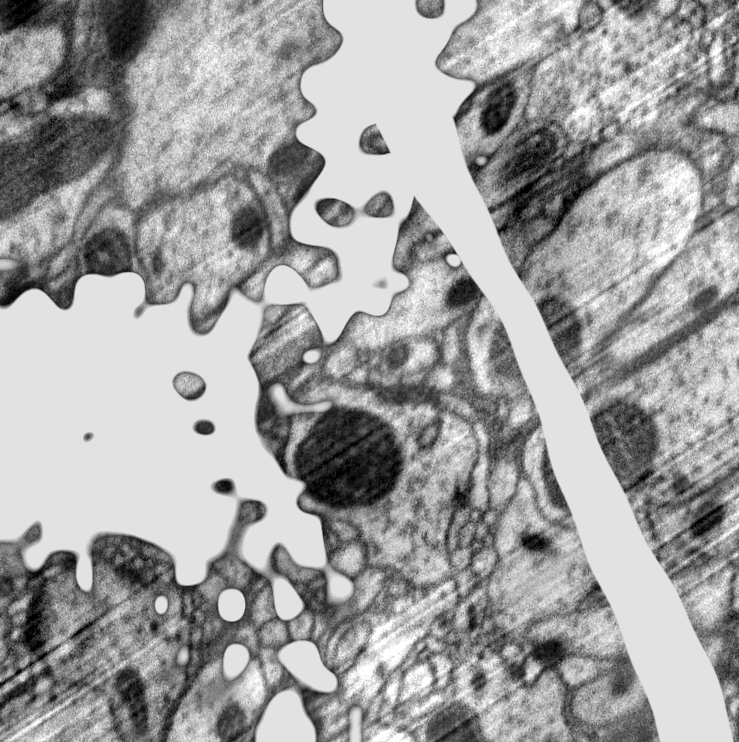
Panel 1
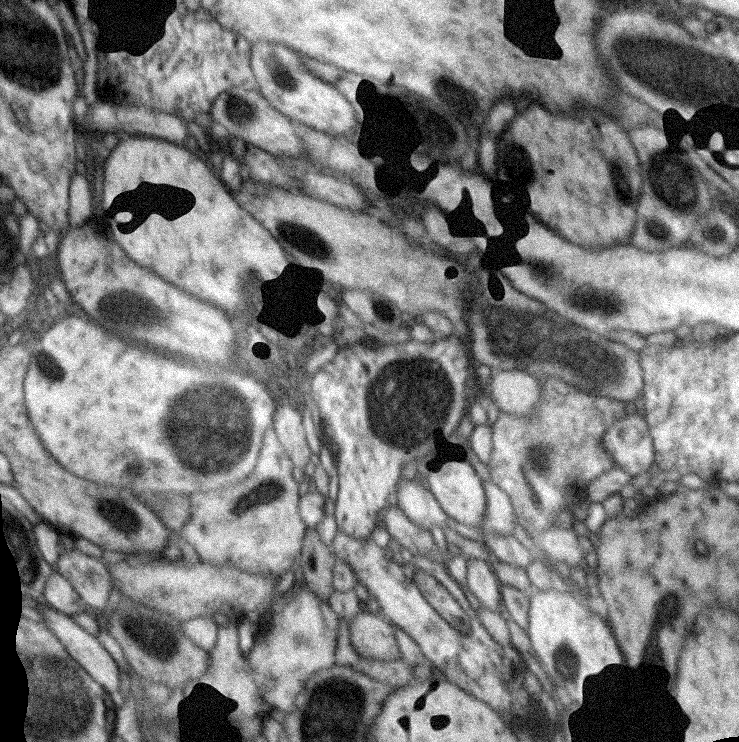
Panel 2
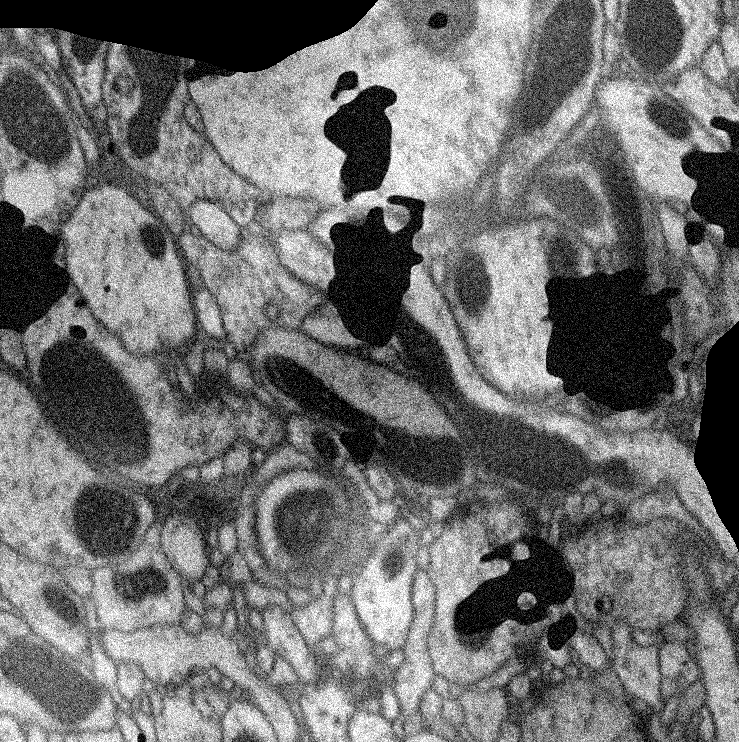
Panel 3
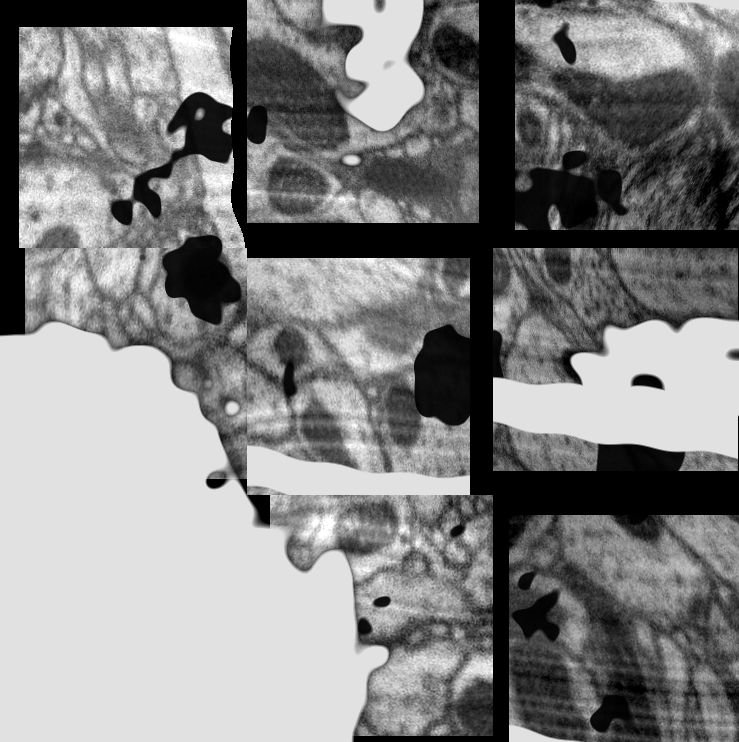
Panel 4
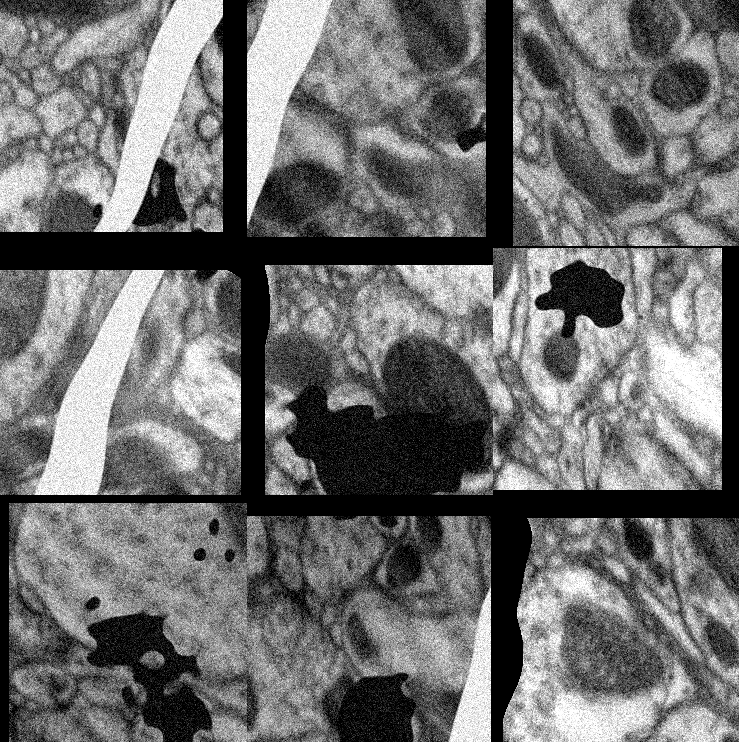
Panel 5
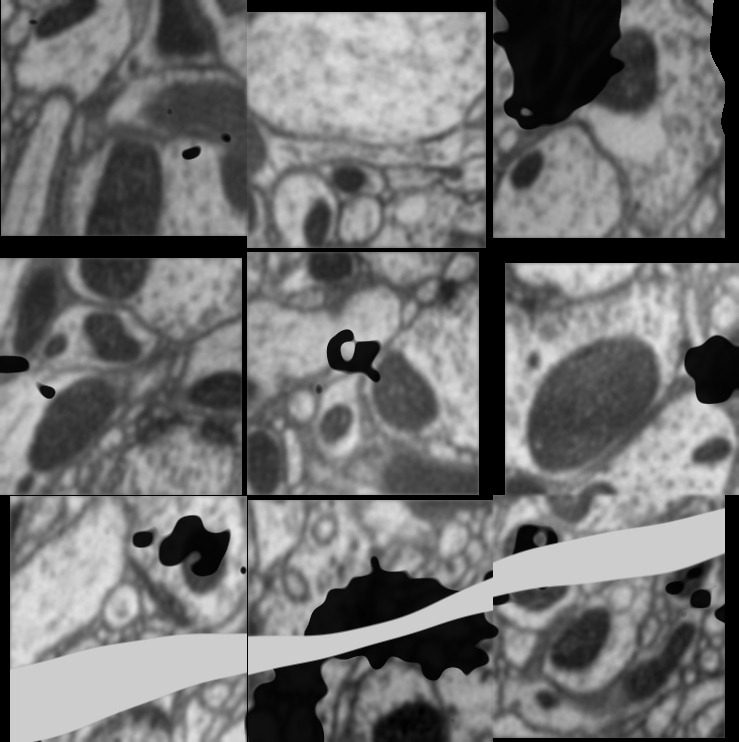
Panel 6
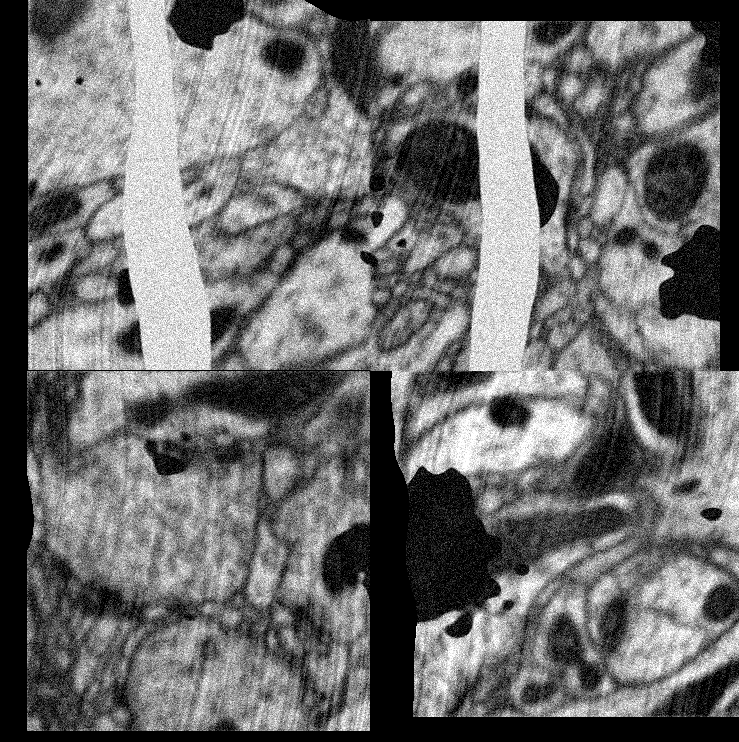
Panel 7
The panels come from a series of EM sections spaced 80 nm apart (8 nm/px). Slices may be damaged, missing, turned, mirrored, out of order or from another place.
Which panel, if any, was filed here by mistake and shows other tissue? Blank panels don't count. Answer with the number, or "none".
none

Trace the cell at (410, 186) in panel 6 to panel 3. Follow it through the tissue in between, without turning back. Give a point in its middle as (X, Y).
(284, 213)

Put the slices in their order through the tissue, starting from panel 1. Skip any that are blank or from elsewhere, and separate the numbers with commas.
1, 2, 7, 3, 4, 5, 6

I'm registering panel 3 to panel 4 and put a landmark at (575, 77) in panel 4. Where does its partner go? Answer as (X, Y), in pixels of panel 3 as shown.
(368, 422)

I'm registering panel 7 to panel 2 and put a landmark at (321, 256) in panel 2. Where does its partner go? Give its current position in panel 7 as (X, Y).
(557, 34)

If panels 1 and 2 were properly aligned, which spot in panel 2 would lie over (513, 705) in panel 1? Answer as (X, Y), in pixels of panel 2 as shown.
(261, 666)

